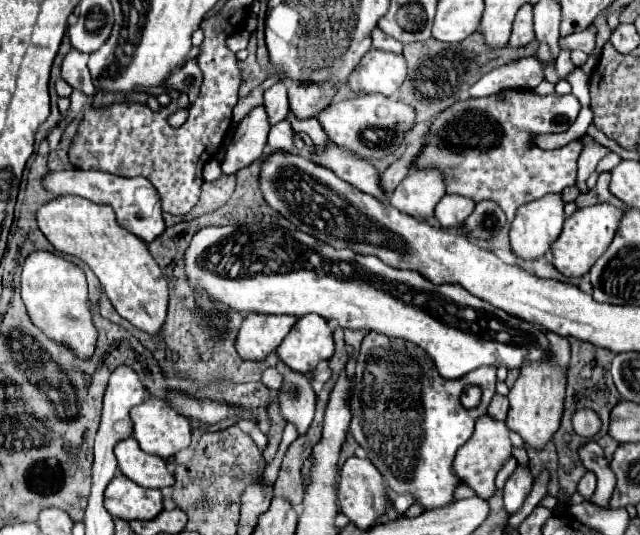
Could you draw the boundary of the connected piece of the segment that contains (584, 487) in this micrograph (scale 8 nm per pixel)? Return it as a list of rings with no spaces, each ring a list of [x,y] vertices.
[[[586,472],[584,478],[580,480],[578,484],[578,494],[584,498],[584,500],[590,500],[590,496],[594,494],[596,490],[596,476],[592,472]]]

